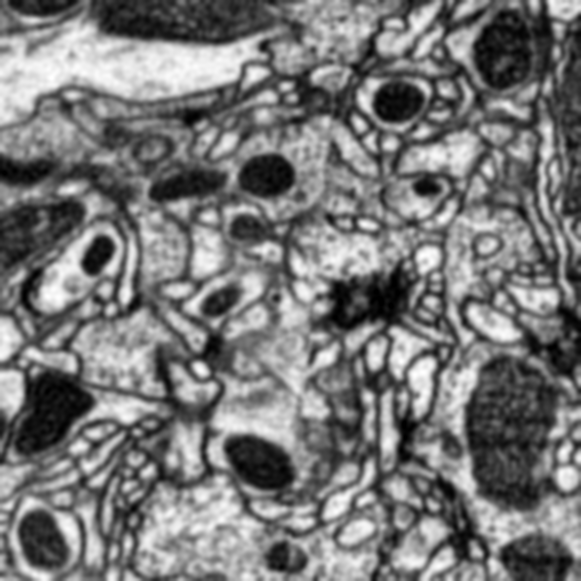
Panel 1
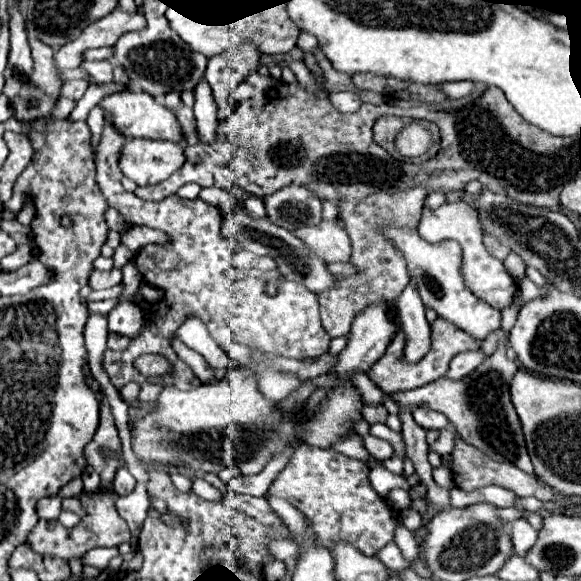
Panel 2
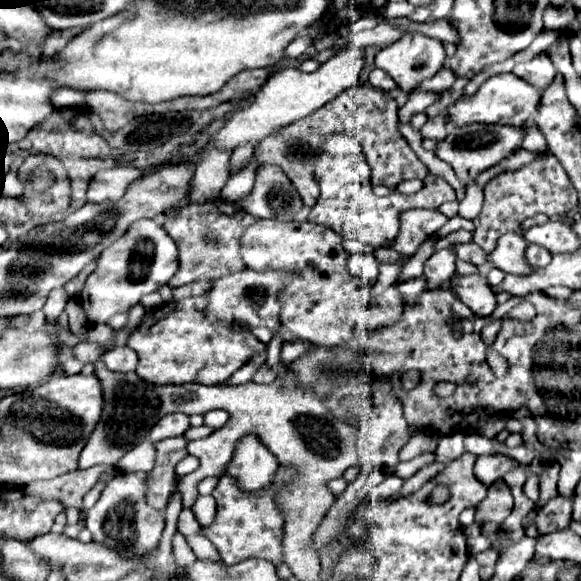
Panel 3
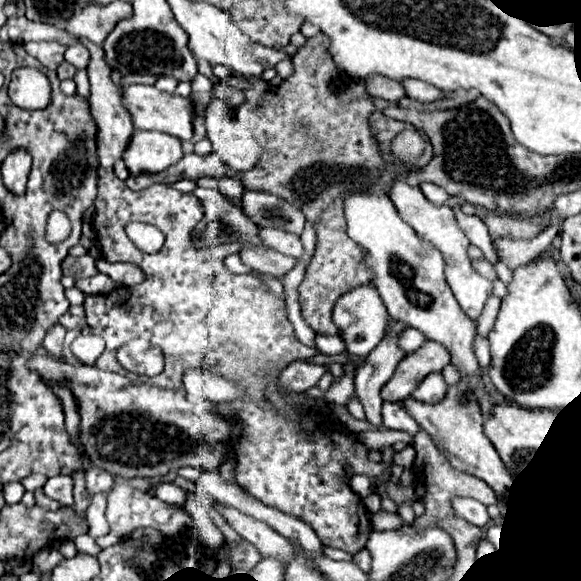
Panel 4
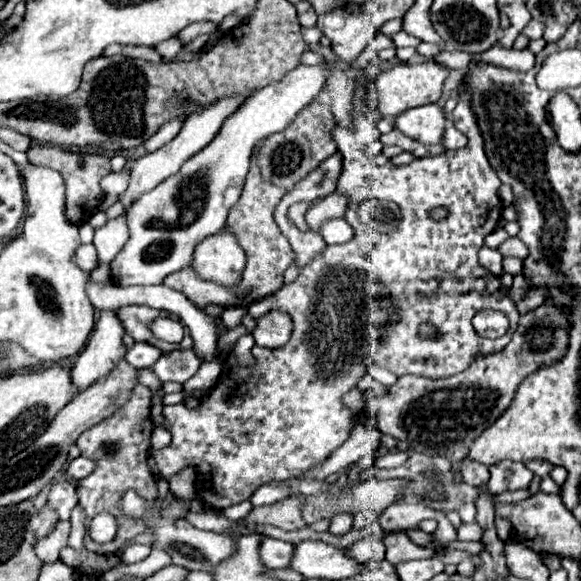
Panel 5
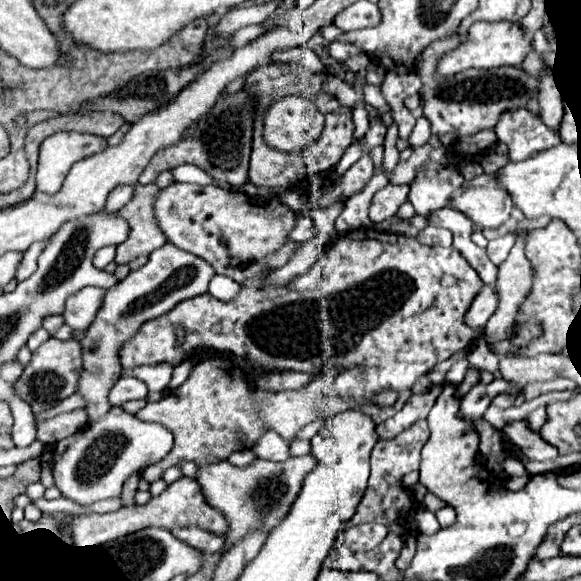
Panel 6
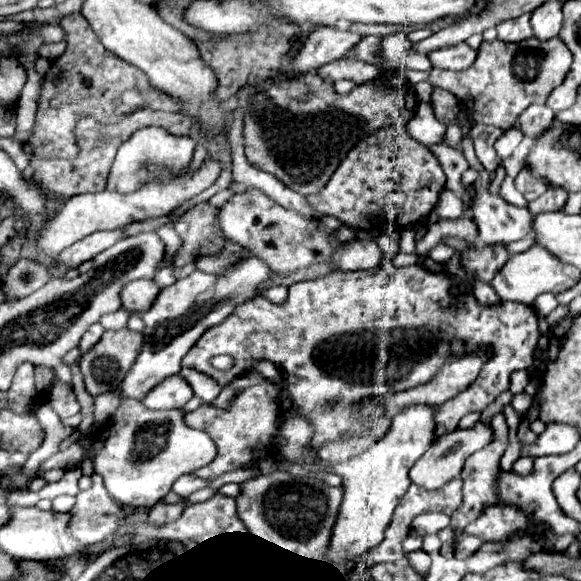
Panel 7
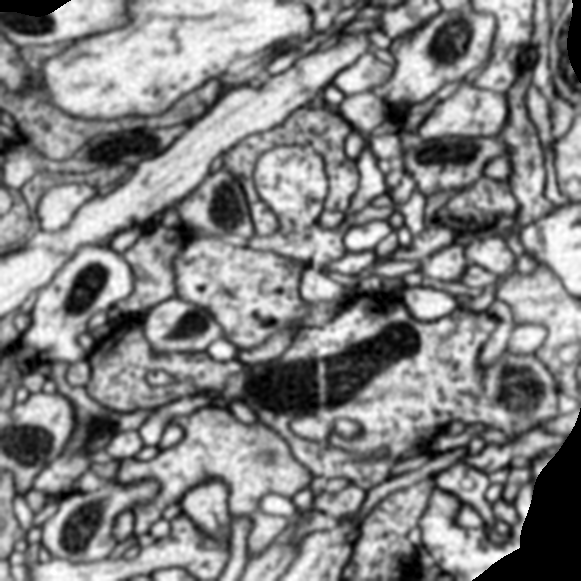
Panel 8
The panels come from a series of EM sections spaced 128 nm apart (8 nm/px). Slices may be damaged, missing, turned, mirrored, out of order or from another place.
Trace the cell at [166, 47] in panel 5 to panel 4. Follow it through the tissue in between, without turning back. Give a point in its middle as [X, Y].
[378, 87]

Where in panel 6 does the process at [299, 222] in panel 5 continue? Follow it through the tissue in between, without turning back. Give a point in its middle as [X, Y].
[145, 237]

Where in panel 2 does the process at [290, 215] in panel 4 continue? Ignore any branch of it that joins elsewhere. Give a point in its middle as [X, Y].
[292, 208]

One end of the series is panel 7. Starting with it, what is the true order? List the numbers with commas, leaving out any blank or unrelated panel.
7, 6, 8, 3, 1, 2, 4, 5

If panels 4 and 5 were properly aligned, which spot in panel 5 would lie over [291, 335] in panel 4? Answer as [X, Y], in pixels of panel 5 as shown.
[286, 299]

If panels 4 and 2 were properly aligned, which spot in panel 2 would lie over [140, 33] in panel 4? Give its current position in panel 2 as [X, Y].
[144, 43]

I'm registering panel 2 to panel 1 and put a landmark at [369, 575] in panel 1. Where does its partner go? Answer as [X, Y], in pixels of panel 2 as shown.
[148, 539]

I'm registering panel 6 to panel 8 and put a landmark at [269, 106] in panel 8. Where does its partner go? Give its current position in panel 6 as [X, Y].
[267, 50]

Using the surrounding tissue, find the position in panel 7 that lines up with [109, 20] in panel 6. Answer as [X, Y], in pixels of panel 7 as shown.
[212, 23]

